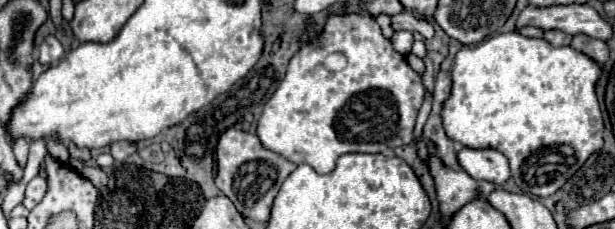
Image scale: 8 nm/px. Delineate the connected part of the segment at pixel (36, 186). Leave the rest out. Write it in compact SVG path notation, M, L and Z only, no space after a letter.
M36 176L36 178L30 180L22 204L24 204L28 210L32 210L32 208L34 208L34 206L44 198L44 194L46 194L46 178Z

